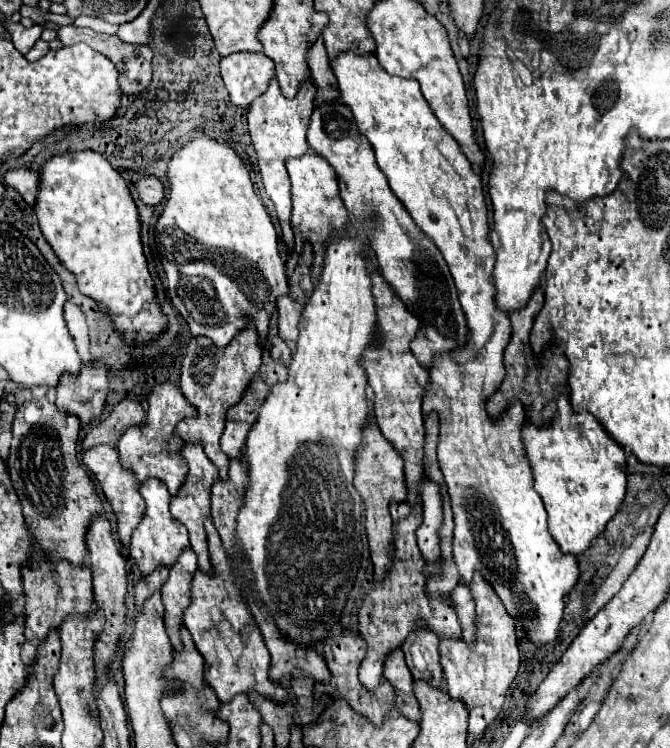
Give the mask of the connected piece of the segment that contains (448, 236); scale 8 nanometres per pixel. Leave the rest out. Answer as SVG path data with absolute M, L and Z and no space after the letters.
M339 52L329 58L329 64L337 78L341 100L351 108L359 132L369 138L377 164L387 176L393 194L403 202L421 232L441 250L469 324L469 344L465 346L465 352L441 356L441 364L433 368L431 386L423 398L423 418L437 412L441 426L437 454L455 516L453 560L463 580L471 580L475 572L489 580L509 616L515 620L519 634L525 634L535 646L553 644L559 636L567 598L577 586L579 566L573 556L565 556L557 548L557 542L547 532L547 512L541 496L533 488L533 472L521 438L525 426L523 406L517 400L511 400L509 412L505 412L497 424L493 424L485 412L488 397L497 392L498 383L505 377L503 354L511 338L511 322L493 308L493 284L489 284L489 272L493 272L493 248L489 244L489 222L481 178L473 172L471 162L465 158L453 136L449 136L433 116L417 80L387 74L377 64L375 54Z

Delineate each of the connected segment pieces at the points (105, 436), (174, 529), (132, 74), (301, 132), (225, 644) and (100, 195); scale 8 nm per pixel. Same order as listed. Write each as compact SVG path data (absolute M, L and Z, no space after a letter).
M123 398L113 406L111 414L103 422L89 430L89 434L83 438L83 448L87 450L97 444L117 444L121 432L125 432L125 428L133 424L141 424L143 418L145 418L143 406L137 400Z
M147 478L145 482L141 482L139 486L139 492L145 500L145 514L139 522L139 526L135 528L133 536L131 536L131 556L135 558L139 570L143 574L149 574L151 570L155 570L157 566L165 564L165 566L171 566L173 560L177 560L177 556L181 554L181 548L189 546L189 536L187 536L187 530L181 530L179 522L171 516L169 512L169 490L165 488L165 484L157 478Z
M61 26L57 30L57 38L63 42L63 46L73 46L75 42L85 42L89 44L93 50L101 52L103 56L107 56L115 68L119 70L119 88L123 94L139 94L143 92L149 82L151 82L151 58L153 58L153 52L151 48L147 46L139 46L139 44L127 44L127 42L121 42L117 36L109 36L109 34L97 34L89 28L77 28L77 26Z
M273 78L269 82L269 88L257 98L253 100L253 104L247 110L247 120L249 120L249 134L251 134L251 142L255 146L257 152L257 164L261 170L261 178L265 184L265 192L269 194L269 198L275 204L279 222L281 222L281 230L283 230L283 238L287 242L287 246L293 246L293 232L291 232L291 192L289 192L289 174L285 170L285 160L291 156L301 156L309 150L309 144L305 140L305 132L309 126L309 112L313 110L313 98L315 98L315 86L311 80L303 80L297 96L293 98L285 98L279 90L277 80Z
M211 518L205 520L205 530L213 574L203 574L201 570L195 572L191 584L191 604L183 614L183 622L189 628L197 650L205 658L205 684L215 690L221 704L227 704L237 694L249 694L253 690L265 698L273 698L277 686L269 680L271 658L269 650L265 648L261 630L249 608L237 600L233 572L229 572L229 558Z
M73 150L49 158L39 172L39 190L35 212L45 240L51 244L53 252L65 268L69 268L79 282L79 290L105 306L111 314L115 328L127 338L137 342L147 342L167 328L167 318L163 316L157 298L153 280L147 270L147 260L143 256L141 236L139 236L139 216L129 188L121 174L109 164L109 160L93 150Z

